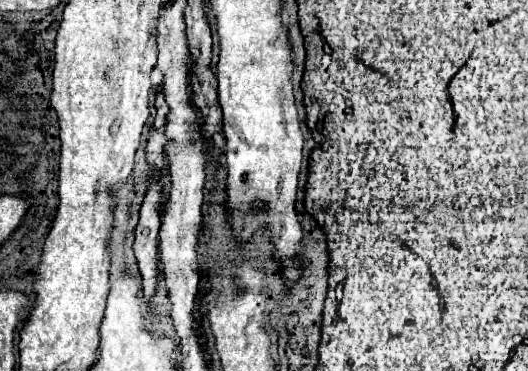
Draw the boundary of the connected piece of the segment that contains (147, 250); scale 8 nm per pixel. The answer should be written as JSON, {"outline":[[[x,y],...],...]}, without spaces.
{"outline":[[[152,178],[148,186],[148,194],[140,208],[140,222],[136,226],[134,254],[138,258],[138,268],[142,274],[142,288],[146,300],[156,292],[156,276],[158,276],[158,256],[156,256],[156,238],[160,230],[160,202],[162,202],[162,186],[160,178]]]}

